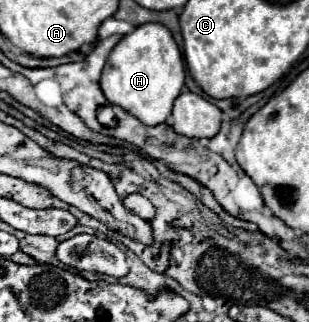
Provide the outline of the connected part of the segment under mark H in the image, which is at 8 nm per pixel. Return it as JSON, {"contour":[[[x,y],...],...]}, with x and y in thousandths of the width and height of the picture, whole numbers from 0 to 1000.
{"contour":[[[469,71],[430,102],[405,109],[359,158],[333,233],[327,276],[353,320],[398,332],[411,351],[437,357],[456,382],[495,394],[534,382],[553,357],[560,314],[579,301],[599,264],[599,196],[592,171],[521,71]]]}

